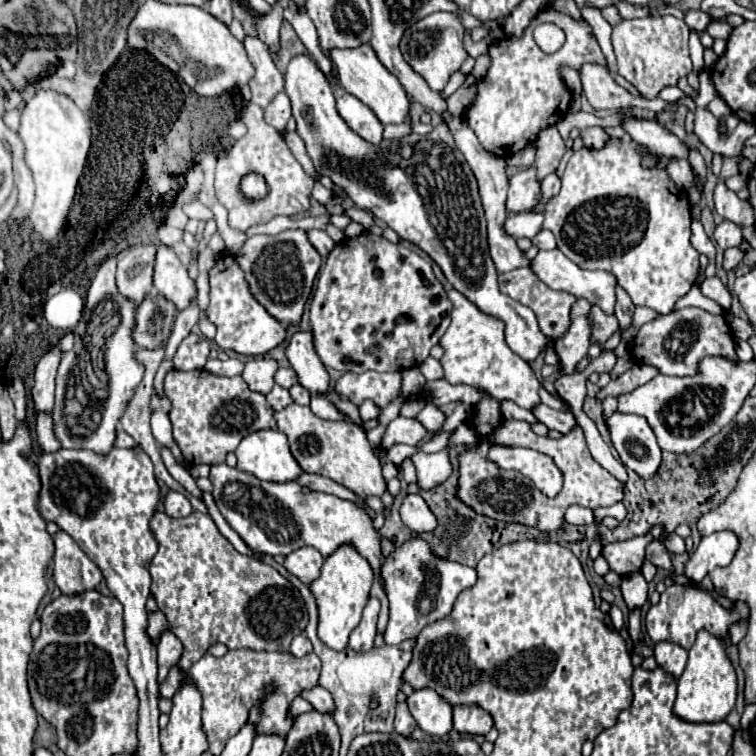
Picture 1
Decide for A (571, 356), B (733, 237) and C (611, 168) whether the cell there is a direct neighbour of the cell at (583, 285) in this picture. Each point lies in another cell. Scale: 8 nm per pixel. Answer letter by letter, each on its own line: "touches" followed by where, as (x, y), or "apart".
A: touches (585, 300)
B: apart
C: touches (587, 268)

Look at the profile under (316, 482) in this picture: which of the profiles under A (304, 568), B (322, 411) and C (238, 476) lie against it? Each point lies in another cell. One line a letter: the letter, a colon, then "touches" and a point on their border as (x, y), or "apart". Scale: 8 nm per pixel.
A: apart
B: apart
C: touches (335, 495)

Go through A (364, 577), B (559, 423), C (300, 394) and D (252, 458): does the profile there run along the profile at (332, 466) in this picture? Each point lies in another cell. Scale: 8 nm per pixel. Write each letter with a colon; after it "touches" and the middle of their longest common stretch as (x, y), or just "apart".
A: apart
B: apart
C: touches (300, 404)
D: touches (290, 449)

